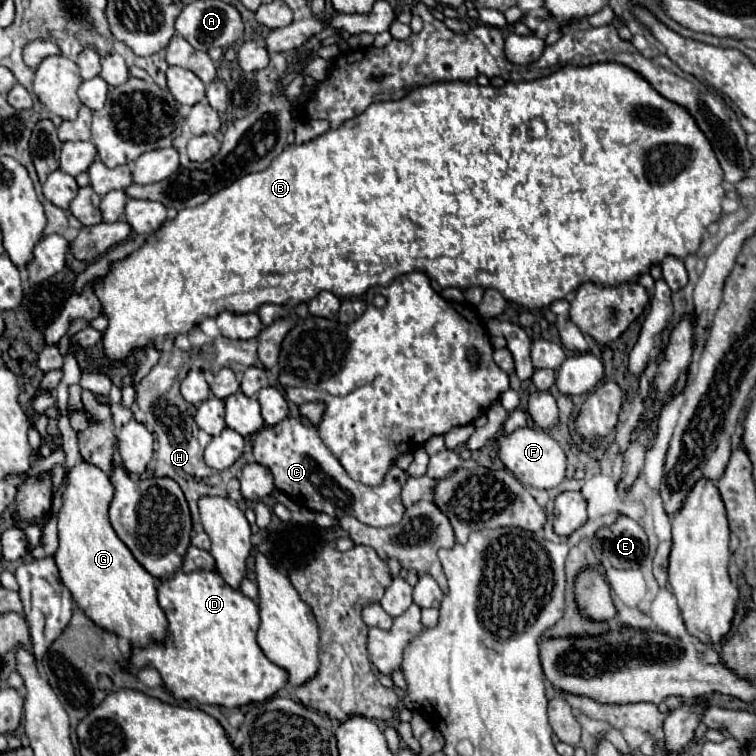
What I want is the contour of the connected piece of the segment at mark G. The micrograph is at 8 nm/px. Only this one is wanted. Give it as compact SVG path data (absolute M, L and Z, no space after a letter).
M79 460L71 470L67 470L65 478L67 486L63 492L63 506L57 514L59 548L55 552L61 582L73 594L75 604L95 624L125 636L131 646L147 646L149 642L163 640L167 618L157 604L155 578L133 558L109 524L109 504L115 494L109 474L101 472L95 464Z

